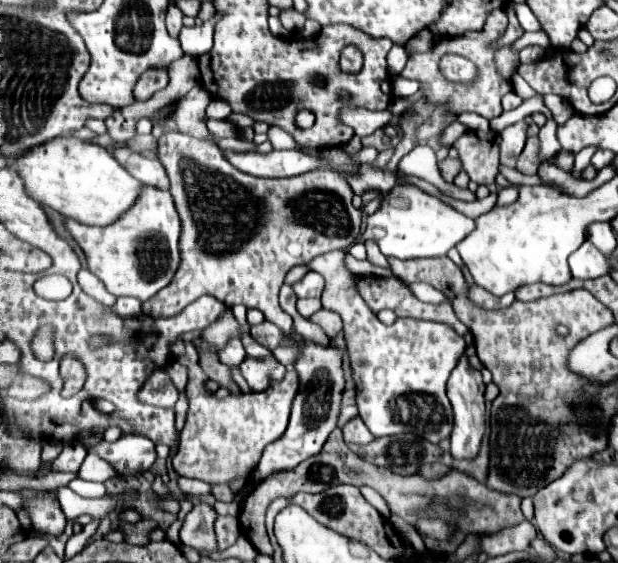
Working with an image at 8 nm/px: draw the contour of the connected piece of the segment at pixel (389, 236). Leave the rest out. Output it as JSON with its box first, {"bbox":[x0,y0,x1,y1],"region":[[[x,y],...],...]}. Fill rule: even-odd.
{"bbox":[357,184,475,260],"region":[[[399,184],[399,188],[391,188],[391,192],[383,196],[379,210],[367,216],[367,228],[357,242],[375,240],[385,256],[395,256],[399,260],[435,258],[445,256],[473,228],[475,222],[471,218],[445,204],[441,198],[427,194],[417,186]]]}

